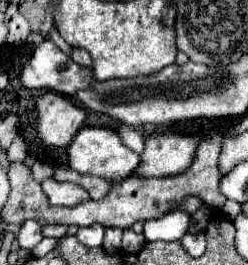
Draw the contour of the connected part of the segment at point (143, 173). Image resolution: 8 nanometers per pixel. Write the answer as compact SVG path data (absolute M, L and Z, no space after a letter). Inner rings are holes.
M186 134L148 136L142 160L134 174L138 174L140 178L164 178L182 174L192 166L194 154L200 142L206 138L208 136L186 136Z

